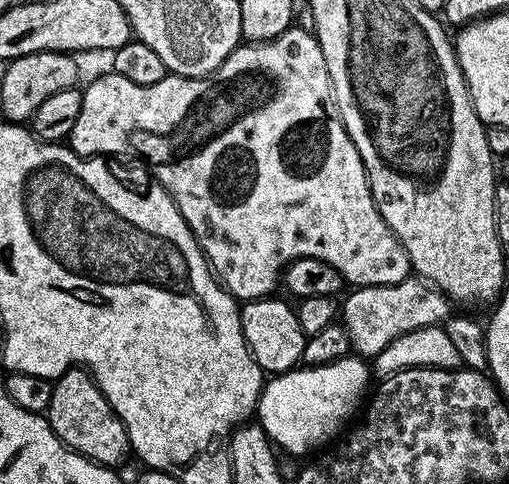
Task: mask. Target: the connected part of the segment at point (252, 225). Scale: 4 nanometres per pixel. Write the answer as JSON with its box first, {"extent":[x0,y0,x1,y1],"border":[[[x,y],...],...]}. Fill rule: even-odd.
{"extent":[70,27,410,303],"border":[[[289,27],[280,37],[273,41],[253,41],[241,43],[207,77],[177,77],[169,75],[162,83],[154,83],[154,87],[138,87],[138,83],[130,83],[130,79],[122,79],[118,74],[109,72],[108,77],[100,77],[92,81],[88,89],[83,90],[82,111],[72,128],[70,148],[79,157],[98,157],[108,153],[133,153],[136,157],[148,161],[155,180],[163,185],[164,190],[172,196],[180,209],[180,214],[192,228],[196,241],[204,256],[208,258],[213,273],[221,285],[236,298],[237,302],[247,303],[268,299],[282,281],[284,268],[299,257],[313,257],[330,263],[344,278],[349,286],[361,285],[393,285],[402,283],[410,275],[410,266],[406,251],[401,247],[399,239],[390,231],[388,224],[382,219],[378,207],[372,198],[368,176],[364,170],[362,159],[358,155],[358,147],[346,135],[346,127],[336,110],[332,98],[330,75],[326,71],[326,59],[322,59],[322,47],[315,36],[307,28]]]}

